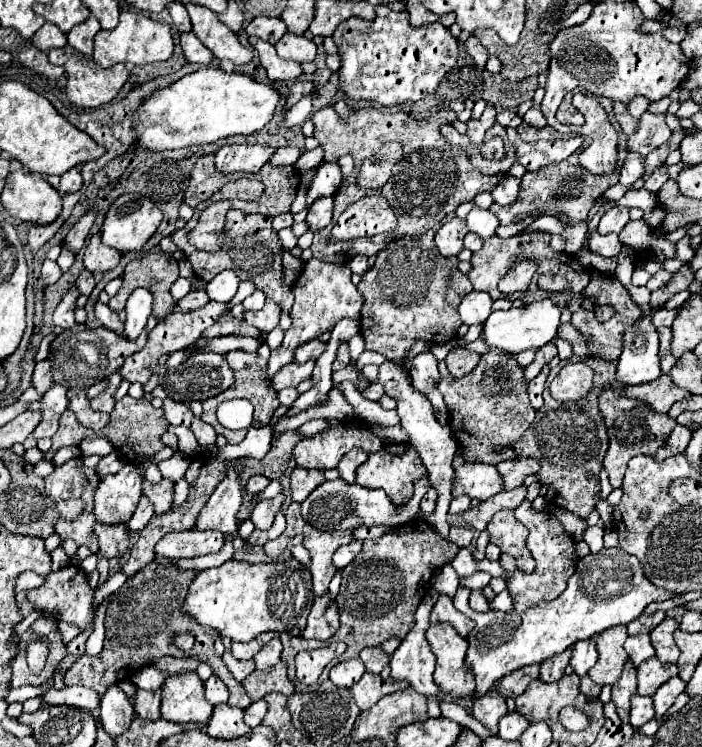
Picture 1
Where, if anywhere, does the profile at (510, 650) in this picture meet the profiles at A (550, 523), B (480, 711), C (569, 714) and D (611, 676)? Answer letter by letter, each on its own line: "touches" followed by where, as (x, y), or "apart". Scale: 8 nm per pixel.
A: touches (556, 596)
B: touches (483, 695)
C: apart
D: touches (609, 628)

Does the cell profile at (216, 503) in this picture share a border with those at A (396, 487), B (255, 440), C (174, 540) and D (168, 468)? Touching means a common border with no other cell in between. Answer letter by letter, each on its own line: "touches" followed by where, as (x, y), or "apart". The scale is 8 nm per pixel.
A: apart
B: touches (232, 457)
C: touches (211, 529)
D: apart

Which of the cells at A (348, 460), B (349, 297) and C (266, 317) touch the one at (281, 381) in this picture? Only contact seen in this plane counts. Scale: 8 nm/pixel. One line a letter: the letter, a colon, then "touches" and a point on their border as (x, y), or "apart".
A: apart
B: touches (279, 369)
C: apart

